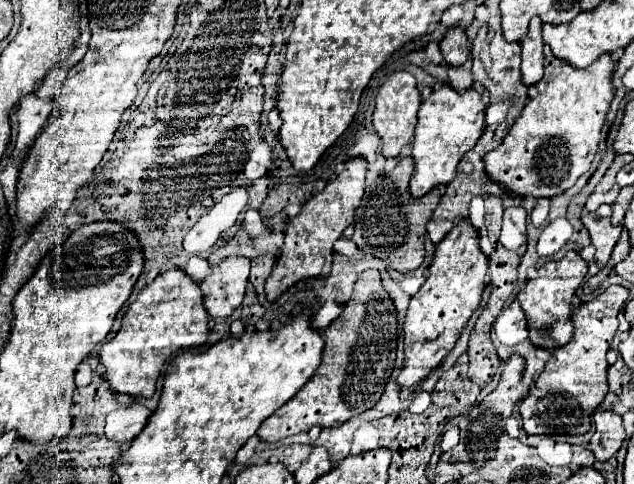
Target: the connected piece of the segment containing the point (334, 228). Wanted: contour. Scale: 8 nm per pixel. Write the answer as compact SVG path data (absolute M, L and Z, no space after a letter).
M362 156L350 158L344 164L344 170L324 186L322 192L312 196L298 216L288 220L286 240L276 260L276 266L266 280L266 296L268 300L276 300L284 290L308 276L326 276L332 266L332 246L342 236L344 228L352 224L354 212L364 196L364 176L366 176L366 160Z

